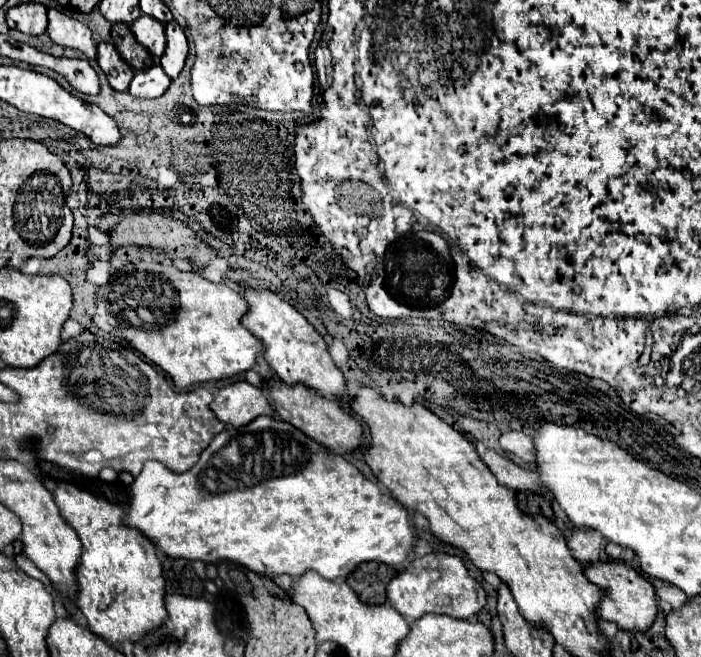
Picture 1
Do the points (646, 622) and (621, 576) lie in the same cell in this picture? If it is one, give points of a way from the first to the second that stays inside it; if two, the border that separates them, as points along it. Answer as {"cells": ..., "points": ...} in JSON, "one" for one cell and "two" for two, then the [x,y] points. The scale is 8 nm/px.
{"cells":"one","points":[[625,603]]}

